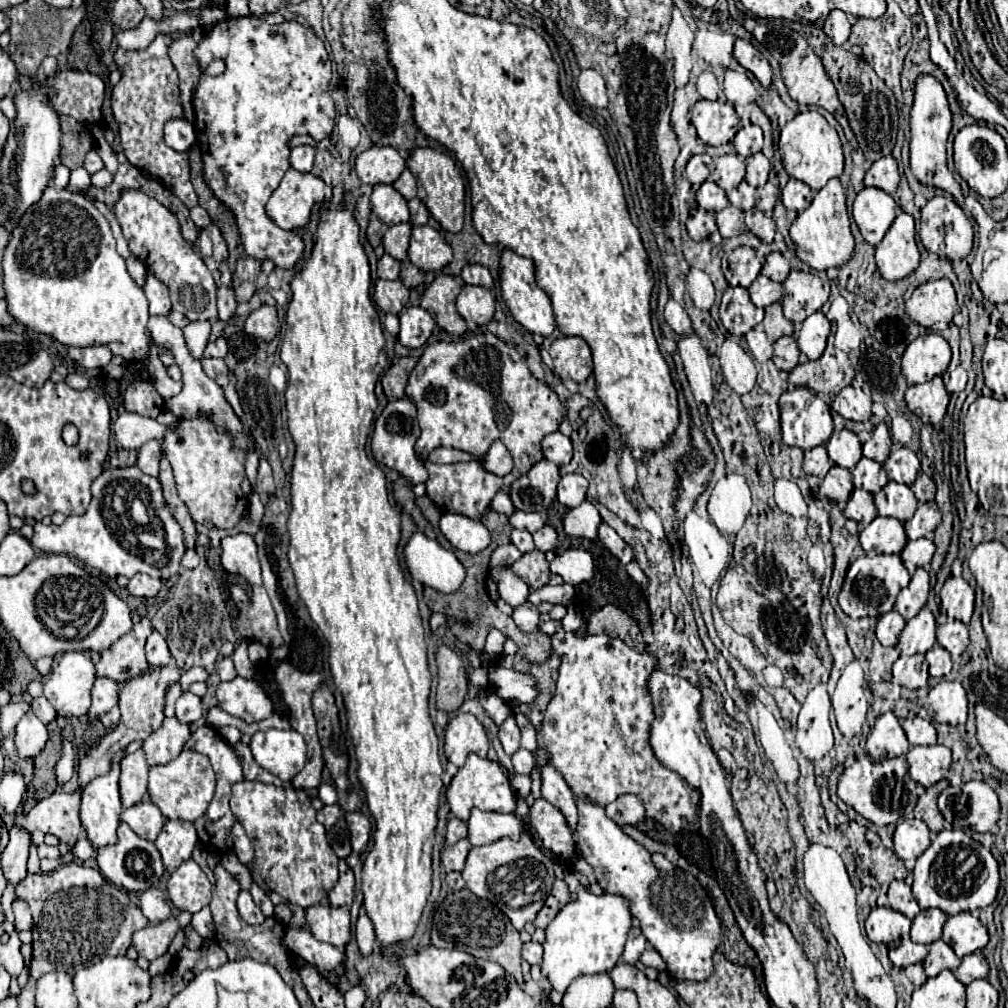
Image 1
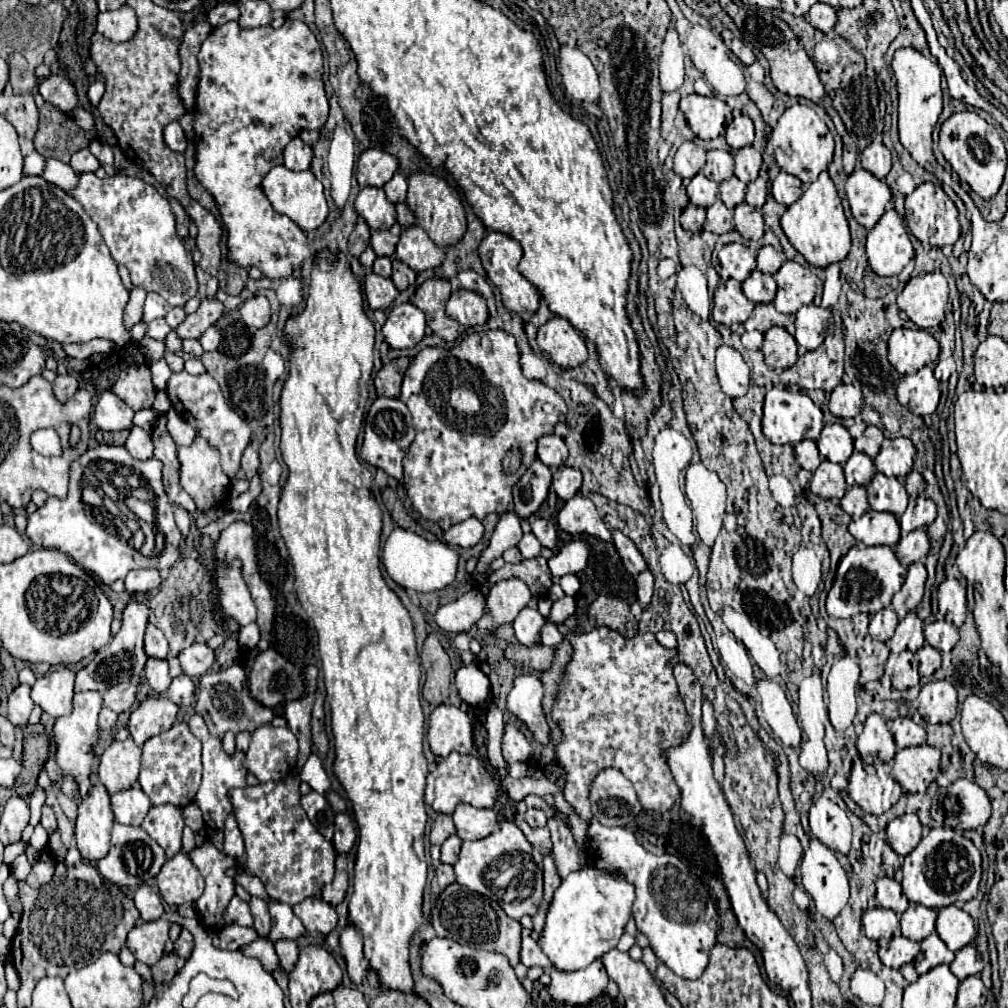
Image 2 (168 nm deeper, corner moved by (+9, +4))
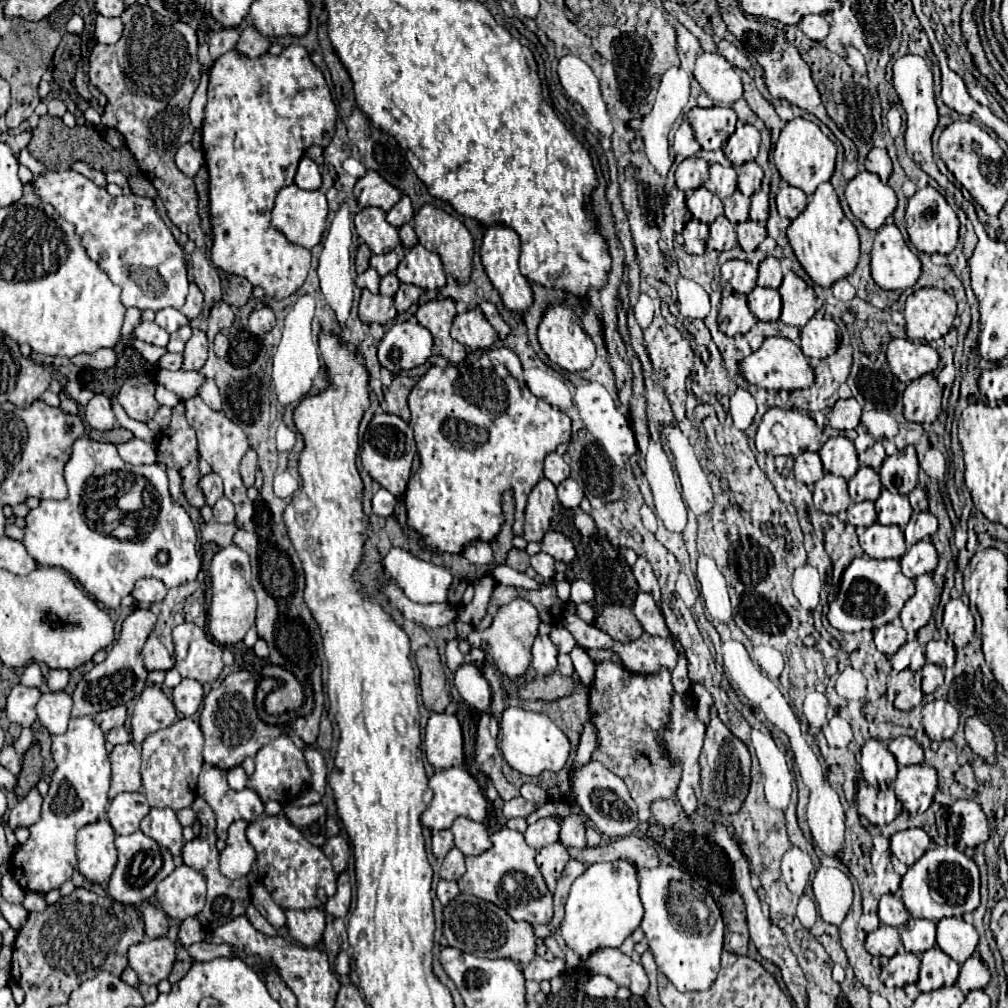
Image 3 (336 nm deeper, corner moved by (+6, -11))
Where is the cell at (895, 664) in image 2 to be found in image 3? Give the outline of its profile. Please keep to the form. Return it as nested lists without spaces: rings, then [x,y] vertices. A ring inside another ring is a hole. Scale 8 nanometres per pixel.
[[[906,668],[892,676],[887,685],[886,694],[893,694],[893,704],[899,710],[911,710],[919,706],[923,699],[923,692],[913,678],[915,672]]]

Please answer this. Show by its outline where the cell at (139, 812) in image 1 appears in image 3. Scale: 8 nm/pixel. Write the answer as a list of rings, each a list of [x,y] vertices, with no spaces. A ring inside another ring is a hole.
[[[123,792],[111,800],[109,824],[117,834],[131,834],[139,830],[139,822],[149,812],[147,798],[141,792]]]

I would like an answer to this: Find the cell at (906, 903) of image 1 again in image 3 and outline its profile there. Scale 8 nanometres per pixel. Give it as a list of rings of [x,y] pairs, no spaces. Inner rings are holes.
[[[885,894],[885,896],[879,900],[879,918],[881,918],[881,922],[887,924],[887,926],[899,928],[899,926],[907,924],[907,920],[911,918],[911,914],[907,912],[905,904],[903,904],[897,896]]]

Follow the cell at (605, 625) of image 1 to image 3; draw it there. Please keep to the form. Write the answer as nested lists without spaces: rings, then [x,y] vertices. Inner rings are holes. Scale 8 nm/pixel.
[[[605,606],[597,618],[597,628],[621,644],[629,644],[643,634],[639,620],[627,606]]]

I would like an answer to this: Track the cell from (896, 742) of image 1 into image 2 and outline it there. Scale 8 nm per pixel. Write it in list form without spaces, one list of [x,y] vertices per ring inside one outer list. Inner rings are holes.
[[[872,713],[864,721],[864,729],[858,735],[856,747],[864,761],[892,761],[892,757],[896,755],[896,743],[882,715]]]

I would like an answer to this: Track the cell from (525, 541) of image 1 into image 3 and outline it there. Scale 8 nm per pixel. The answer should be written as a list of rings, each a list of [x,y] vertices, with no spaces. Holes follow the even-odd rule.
[[[539,552],[539,554],[531,556],[531,566],[537,570],[537,574],[543,580],[555,578],[555,558],[553,556],[549,556],[545,552]]]

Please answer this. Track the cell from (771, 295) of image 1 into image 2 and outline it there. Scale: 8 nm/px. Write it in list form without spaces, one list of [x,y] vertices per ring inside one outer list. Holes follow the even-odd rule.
[[[754,271],[744,283],[742,283],[744,295],[754,303],[770,303],[776,295],[776,281],[772,275],[764,275],[760,271]]]

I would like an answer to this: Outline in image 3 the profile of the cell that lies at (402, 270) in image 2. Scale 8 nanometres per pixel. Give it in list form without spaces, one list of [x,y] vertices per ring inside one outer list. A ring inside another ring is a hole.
[[[401,284],[401,288],[399,288],[397,294],[395,294],[395,308],[397,308],[397,314],[403,314],[405,310],[409,310],[409,308],[419,300],[421,294],[423,294],[423,290],[421,290],[419,286]]]

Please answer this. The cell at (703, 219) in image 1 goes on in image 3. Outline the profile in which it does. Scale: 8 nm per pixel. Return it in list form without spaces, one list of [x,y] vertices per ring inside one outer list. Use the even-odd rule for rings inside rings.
[[[689,220],[683,228],[683,248],[687,254],[703,254],[709,238],[709,226],[699,220]]]

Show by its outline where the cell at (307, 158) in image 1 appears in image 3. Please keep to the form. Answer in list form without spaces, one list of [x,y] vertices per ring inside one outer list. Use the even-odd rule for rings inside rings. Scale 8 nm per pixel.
[[[303,158],[299,162],[297,174],[295,174],[295,184],[301,190],[319,190],[319,186],[321,186],[321,174],[319,174],[317,164],[311,158]]]

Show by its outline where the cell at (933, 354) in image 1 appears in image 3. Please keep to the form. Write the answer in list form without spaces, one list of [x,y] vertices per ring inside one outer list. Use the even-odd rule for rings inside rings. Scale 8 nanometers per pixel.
[[[895,338],[887,346],[887,364],[903,384],[909,384],[933,372],[939,364],[939,354],[929,344]]]

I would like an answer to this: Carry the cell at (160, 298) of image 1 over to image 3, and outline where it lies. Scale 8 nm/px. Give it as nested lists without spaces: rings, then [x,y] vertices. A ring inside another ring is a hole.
[[[165,308],[165,310],[159,310],[157,316],[155,316],[155,322],[165,328],[169,334],[177,332],[181,326],[187,326],[189,320],[187,316],[183,316],[179,310],[175,308]]]

